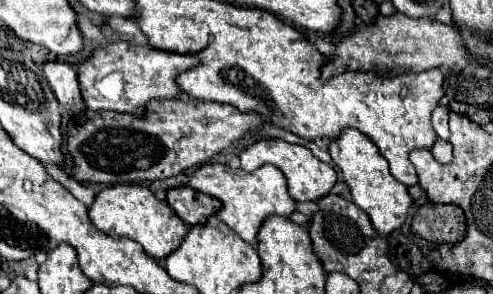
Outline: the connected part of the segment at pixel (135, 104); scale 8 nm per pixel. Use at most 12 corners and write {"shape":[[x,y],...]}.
{"shape":[[114,42],[78,66],[90,110],[146,114],[196,56]]}

